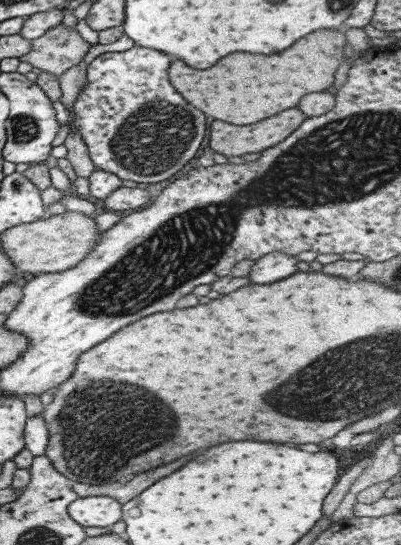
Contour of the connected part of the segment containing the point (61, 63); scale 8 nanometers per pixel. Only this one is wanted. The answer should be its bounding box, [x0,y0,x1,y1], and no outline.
[18,24,91,77]

